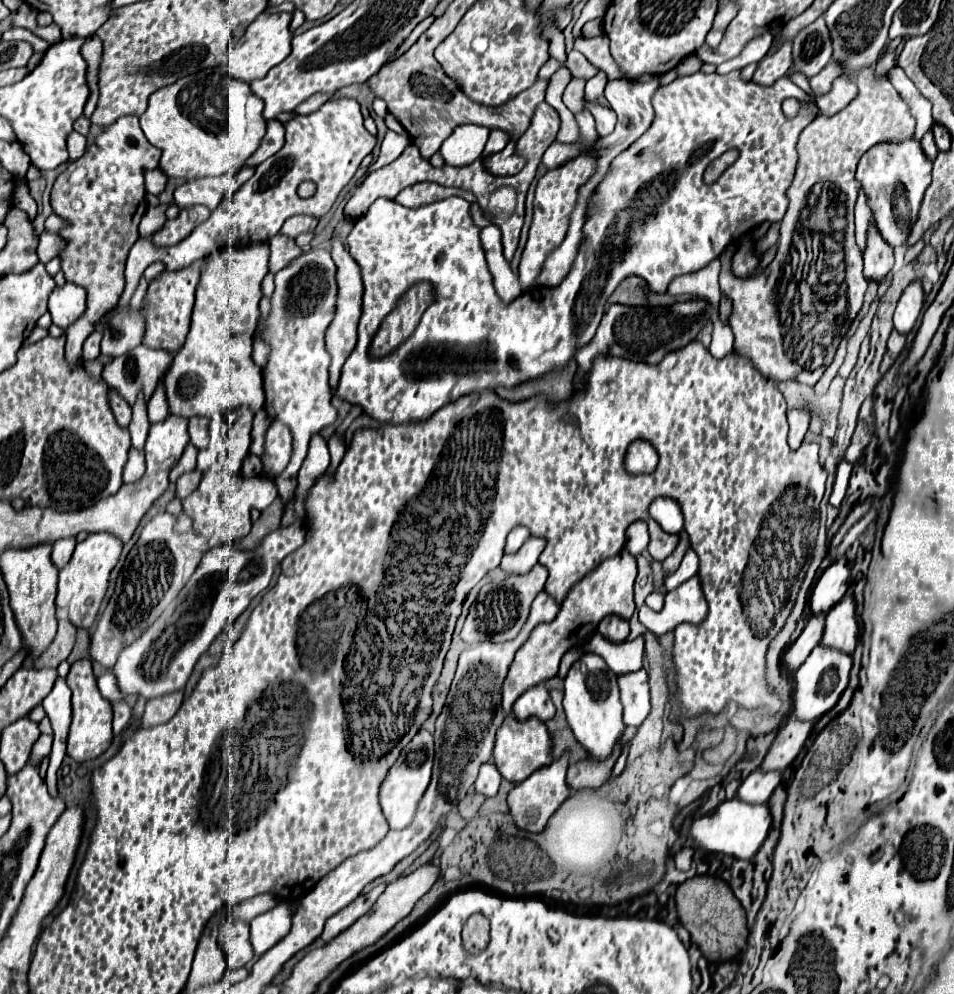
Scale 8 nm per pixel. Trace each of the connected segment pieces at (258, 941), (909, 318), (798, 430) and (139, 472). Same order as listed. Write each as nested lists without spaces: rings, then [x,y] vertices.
[[[287,902],[277,904],[265,914],[259,914],[251,920],[251,944],[257,956],[275,946],[291,928],[293,910]]]
[[[915,280],[905,288],[903,296],[899,298],[899,304],[893,314],[893,324],[901,334],[907,334],[913,328],[913,324],[923,308],[923,296],[925,296],[923,284],[921,284],[921,280]]]
[[[795,408],[795,410],[787,412],[787,420],[789,420],[789,446],[791,446],[791,450],[797,450],[807,432],[809,414],[805,410]]]
[[[131,448],[129,450],[129,460],[123,470],[123,482],[135,482],[145,474],[145,452]]]

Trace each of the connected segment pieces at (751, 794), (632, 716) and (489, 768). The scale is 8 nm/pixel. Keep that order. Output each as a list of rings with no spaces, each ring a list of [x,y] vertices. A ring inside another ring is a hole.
[[[755,770],[741,782],[737,798],[747,804],[765,804],[779,782],[781,782],[781,772]]]
[[[641,668],[639,672],[631,672],[631,676],[617,676],[617,684],[621,690],[623,704],[623,722],[625,726],[639,726],[649,714],[649,686],[647,672]]]
[[[487,762],[479,770],[479,776],[475,780],[475,790],[481,792],[483,796],[495,796],[499,790],[499,782],[501,782],[499,770],[495,768],[493,762]]]

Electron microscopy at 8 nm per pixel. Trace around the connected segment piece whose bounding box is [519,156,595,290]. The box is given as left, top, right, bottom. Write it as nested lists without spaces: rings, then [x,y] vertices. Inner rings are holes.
[[[579,156],[571,162],[567,162],[561,168],[555,168],[553,172],[547,172],[539,182],[535,190],[535,204],[533,204],[533,222],[529,228],[529,238],[519,262],[519,282],[523,290],[529,290],[535,286],[535,280],[547,260],[547,256],[559,248],[559,244],[565,240],[567,226],[569,226],[569,214],[575,206],[577,190],[581,184],[585,184],[587,176],[595,172],[595,160],[591,156]]]

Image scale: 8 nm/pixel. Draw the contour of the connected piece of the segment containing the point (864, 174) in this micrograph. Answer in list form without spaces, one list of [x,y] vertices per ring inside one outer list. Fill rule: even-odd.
[[[911,136],[907,140],[901,140],[899,144],[895,142],[875,144],[859,160],[857,180],[865,190],[867,204],[871,204],[873,208],[873,216],[881,236],[893,248],[903,246],[911,230],[911,224],[917,218],[917,210],[921,206],[923,194],[931,182],[931,160],[923,152],[921,140],[915,140]]]

